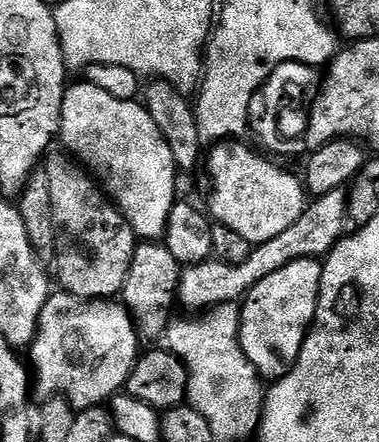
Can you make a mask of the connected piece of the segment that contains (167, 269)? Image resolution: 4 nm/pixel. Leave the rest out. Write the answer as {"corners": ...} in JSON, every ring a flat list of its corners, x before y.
{"corners":[[142,241,134,248,132,265,128,267,128,279,124,279,120,301,134,320,139,338,146,340,147,337,150,341,156,340,157,337,158,340,165,338,166,328,175,316,182,270,183,266,172,256,172,251,168,251,165,243]]}

